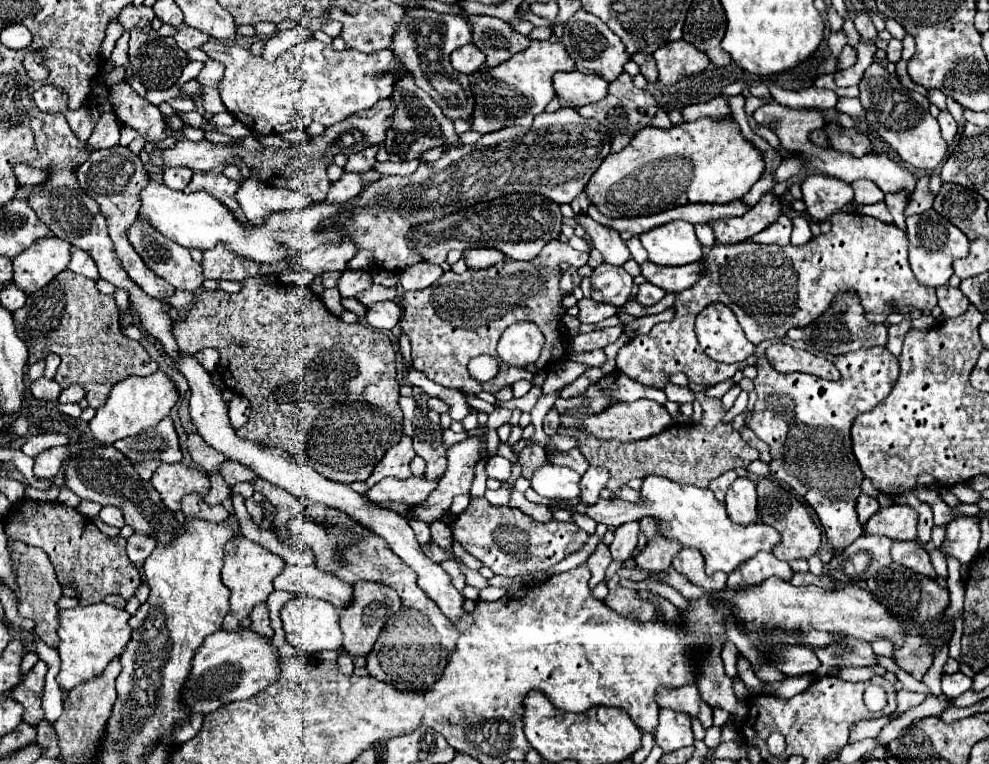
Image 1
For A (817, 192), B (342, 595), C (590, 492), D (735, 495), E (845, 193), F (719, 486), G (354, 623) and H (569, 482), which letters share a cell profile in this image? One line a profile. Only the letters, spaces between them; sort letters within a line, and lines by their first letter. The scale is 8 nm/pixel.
A E
B
C
D
F
G
H

